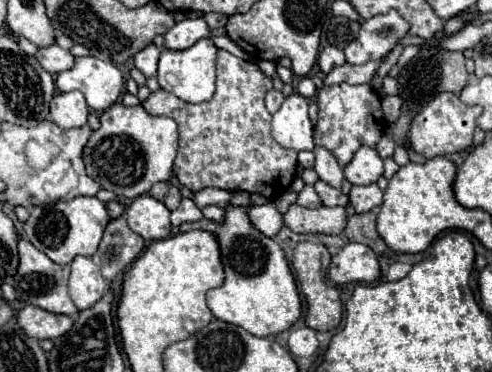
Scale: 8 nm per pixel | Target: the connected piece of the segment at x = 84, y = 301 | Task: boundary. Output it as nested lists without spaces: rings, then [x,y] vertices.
[[[76,256],[72,260],[72,272],[70,272],[70,296],[78,310],[94,306],[102,294],[106,292],[106,280],[100,274],[100,268],[86,256]]]

